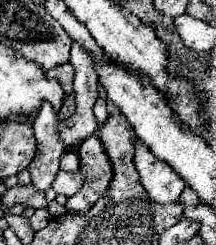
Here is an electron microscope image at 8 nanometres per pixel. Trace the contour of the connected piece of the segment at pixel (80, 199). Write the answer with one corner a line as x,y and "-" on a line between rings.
87,137
81,143
79,157
85,183
83,189
67,201
65,207
69,213
87,213
87,209
91,209
91,205
95,205
95,201
107,193
113,177
111,159
107,153
103,153
103,143
99,137

